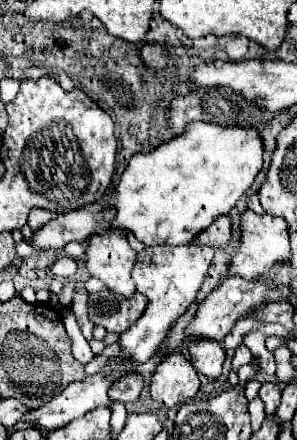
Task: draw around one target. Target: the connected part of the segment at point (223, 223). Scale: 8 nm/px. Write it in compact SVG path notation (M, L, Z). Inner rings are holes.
M217 217L213 221L213 225L209 225L209 229L203 229L201 233L197 233L197 237L193 237L193 241L197 241L199 245L209 245L213 249L225 249L231 241L231 217Z

